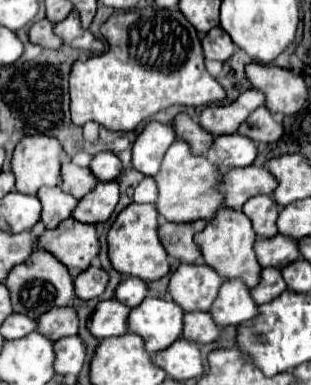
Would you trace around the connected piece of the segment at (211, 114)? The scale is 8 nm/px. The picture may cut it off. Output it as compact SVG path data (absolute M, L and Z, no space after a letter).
M246 90L244 94L240 94L232 104L228 106L206 106L200 114L198 124L210 132L212 136L222 136L222 134L234 134L240 126L240 122L244 118L248 118L248 114L252 110L256 110L258 106L264 104L264 96L258 90Z

